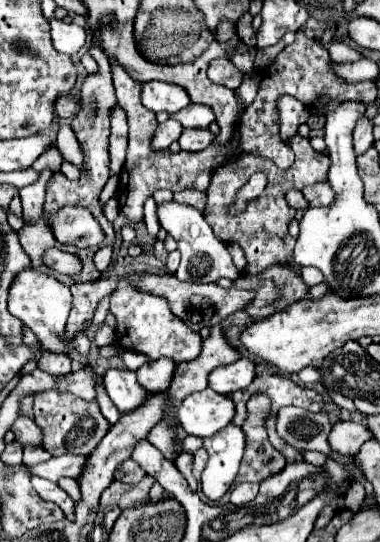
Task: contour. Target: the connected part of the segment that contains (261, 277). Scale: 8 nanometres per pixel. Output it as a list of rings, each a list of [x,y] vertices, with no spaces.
[[[273,265],[267,271],[255,275],[255,277],[253,275],[241,275],[233,285],[241,287],[241,289],[253,289],[257,293],[255,301],[245,311],[253,317],[259,317],[259,319],[267,319],[267,317],[275,315],[275,311],[283,311],[293,301],[301,301],[309,295],[309,287],[301,279],[301,273],[297,273],[291,265]]]

